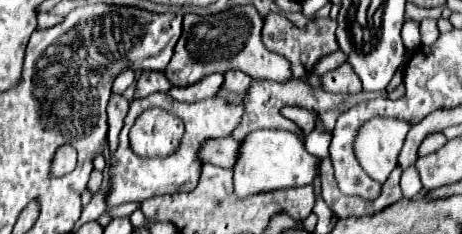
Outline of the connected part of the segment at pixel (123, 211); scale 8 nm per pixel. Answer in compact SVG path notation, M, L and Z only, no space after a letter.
M124 203L124 205L118 205L118 207L108 207L106 215L110 215L110 217L126 217L138 207L140 207L138 203Z

